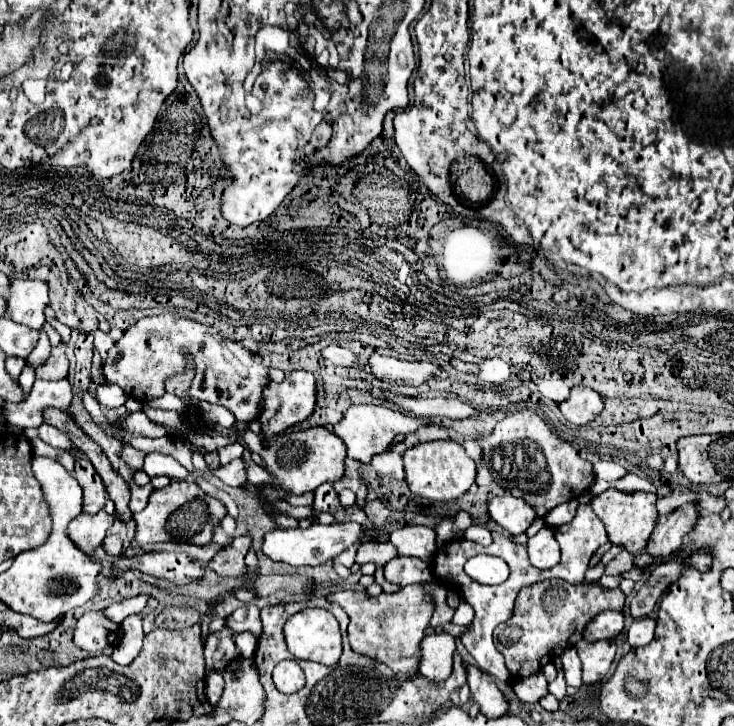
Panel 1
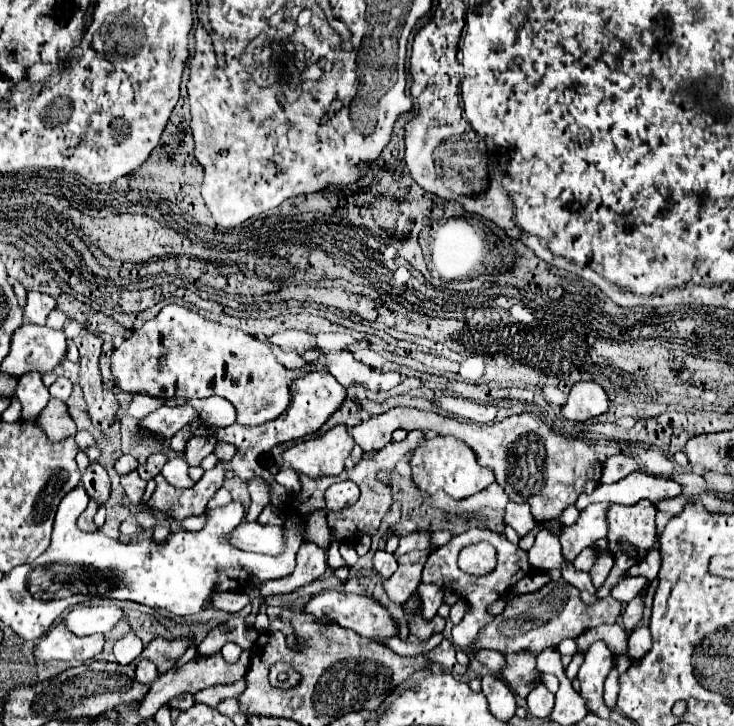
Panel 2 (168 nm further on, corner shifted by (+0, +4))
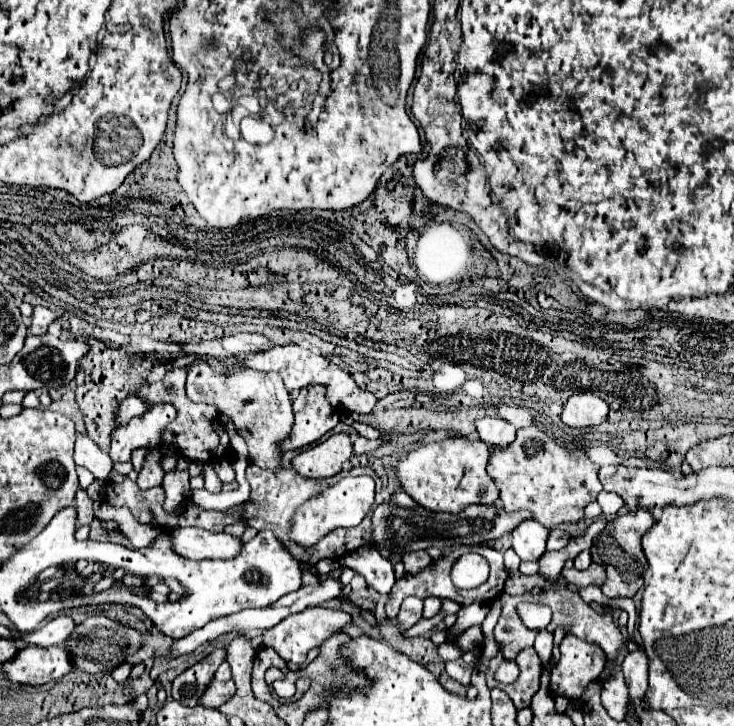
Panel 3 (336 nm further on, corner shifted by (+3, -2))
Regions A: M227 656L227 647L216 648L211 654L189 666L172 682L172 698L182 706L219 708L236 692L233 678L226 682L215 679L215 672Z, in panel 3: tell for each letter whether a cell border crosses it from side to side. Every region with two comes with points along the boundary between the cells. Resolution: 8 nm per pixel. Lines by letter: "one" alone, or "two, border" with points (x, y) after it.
A: two, border (214, 679), (205, 686), (199, 695), (199, 704)

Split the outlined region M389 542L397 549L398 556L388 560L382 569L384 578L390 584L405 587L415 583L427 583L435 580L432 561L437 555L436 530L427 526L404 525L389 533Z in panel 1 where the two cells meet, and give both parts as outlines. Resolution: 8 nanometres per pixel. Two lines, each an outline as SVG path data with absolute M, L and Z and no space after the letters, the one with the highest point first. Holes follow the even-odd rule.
M404 525L389 533L398 555L409 555L432 563L437 555L436 530L427 526Z
M398 555L388 560L384 566L384 578L390 584L405 587L415 583L427 583L435 580L432 563L409 555Z

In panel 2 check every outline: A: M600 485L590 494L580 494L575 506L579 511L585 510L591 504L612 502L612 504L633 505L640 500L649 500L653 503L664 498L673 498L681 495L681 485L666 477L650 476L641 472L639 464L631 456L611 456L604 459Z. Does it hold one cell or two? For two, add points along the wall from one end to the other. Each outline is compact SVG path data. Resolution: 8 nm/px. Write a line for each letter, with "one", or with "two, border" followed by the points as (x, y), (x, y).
A: two, border (640, 471), (633, 471), (610, 484), (601, 483)

